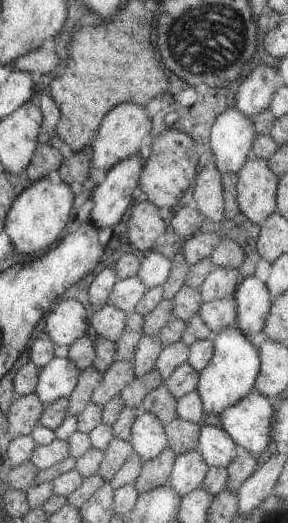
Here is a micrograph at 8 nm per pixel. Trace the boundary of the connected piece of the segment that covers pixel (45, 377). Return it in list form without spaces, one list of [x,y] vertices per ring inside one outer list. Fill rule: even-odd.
[[[54,357],[39,369],[34,394],[41,405],[47,407],[73,391],[79,374],[80,371],[67,358]]]

